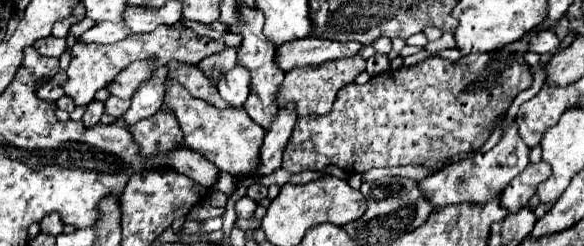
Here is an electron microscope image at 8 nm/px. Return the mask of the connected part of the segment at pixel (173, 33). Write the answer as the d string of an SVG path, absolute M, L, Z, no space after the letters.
M175 23L175 25L161 25L151 33L135 33L129 35L123 41L117 41L113 45L101 45L101 43L81 43L81 39L75 41L73 49L71 49L71 63L67 67L67 81L63 83L65 95L71 97L75 101L75 105L87 105L93 101L93 95L101 89L107 87L117 73L127 67L133 61L141 61L141 59L155 59L157 65L165 65L169 61L185 61L185 63L199 63L205 55L213 55L225 47L237 47L237 43L241 43L241 35L235 33L227 33L221 39L207 39L207 37L199 37L195 35L193 29L185 27L183 23Z

